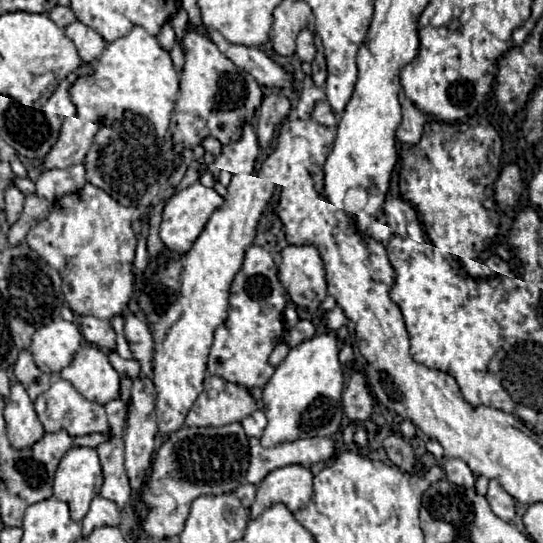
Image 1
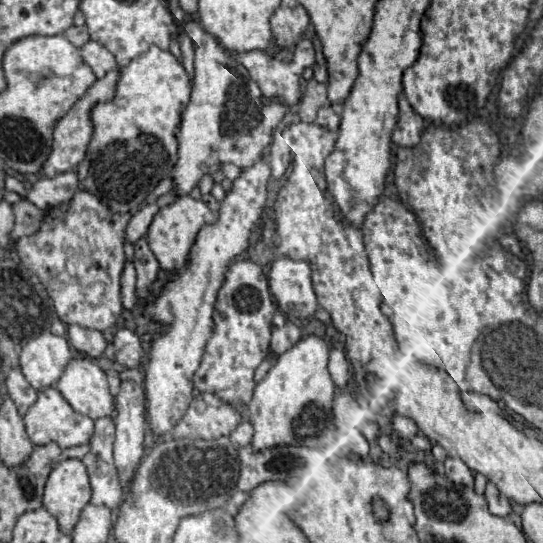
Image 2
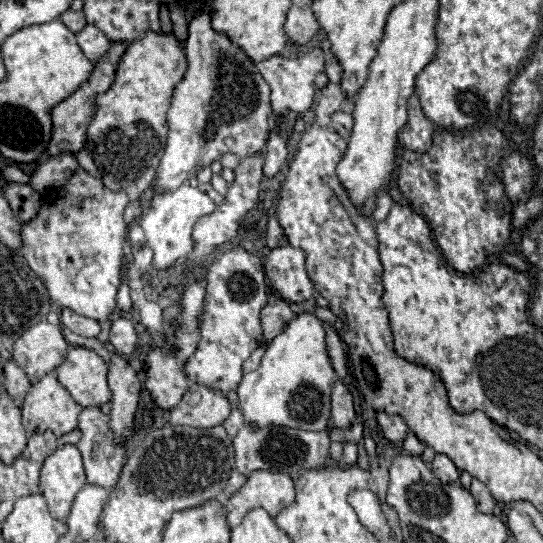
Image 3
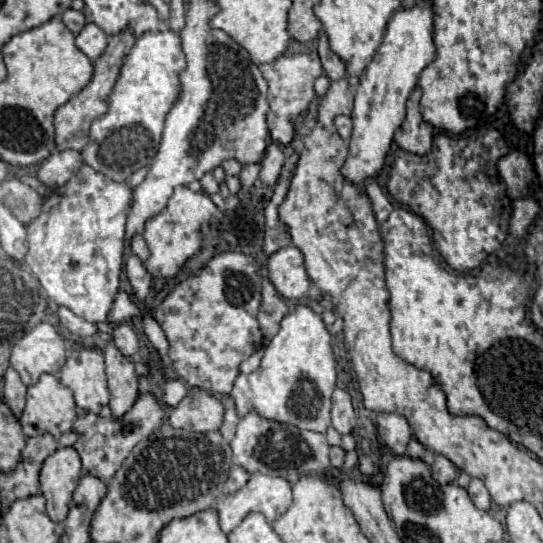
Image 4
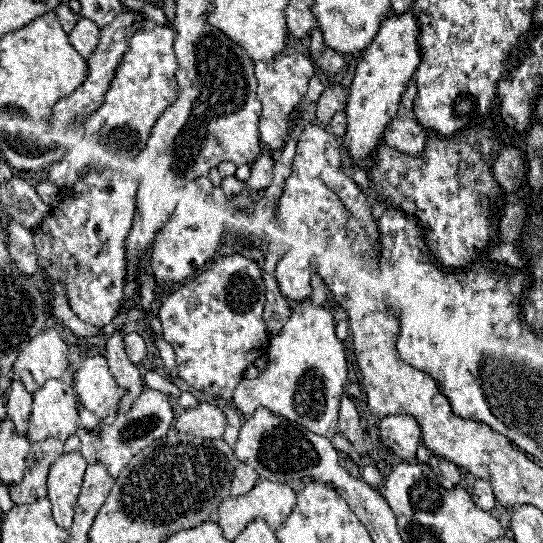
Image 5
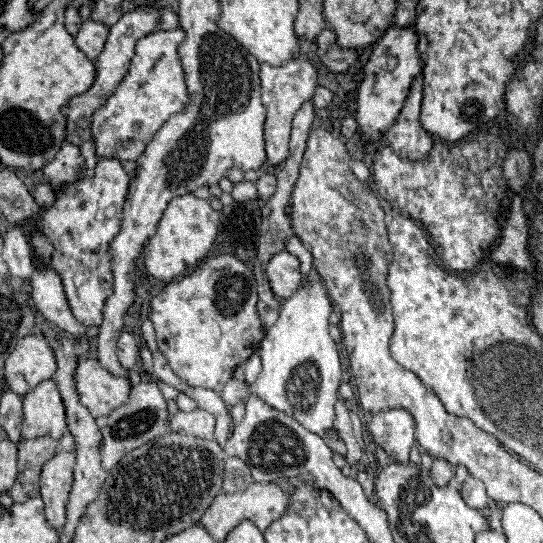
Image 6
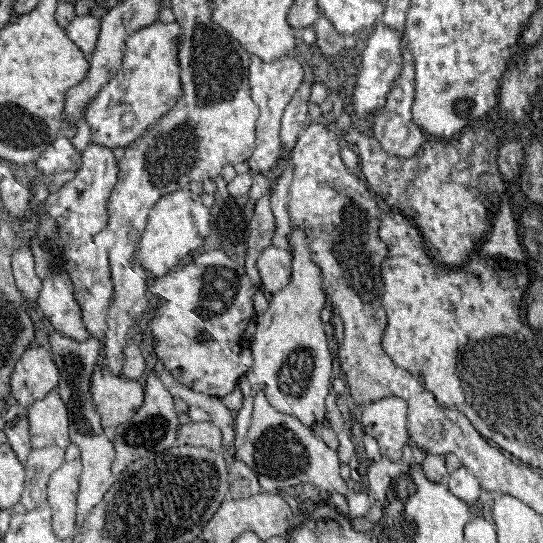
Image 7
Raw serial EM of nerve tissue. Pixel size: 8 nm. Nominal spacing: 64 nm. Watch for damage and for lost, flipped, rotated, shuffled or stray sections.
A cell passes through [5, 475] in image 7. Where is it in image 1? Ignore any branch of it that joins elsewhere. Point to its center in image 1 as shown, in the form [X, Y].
[24, 430]

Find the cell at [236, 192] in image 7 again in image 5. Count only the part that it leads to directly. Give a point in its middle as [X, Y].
[232, 187]

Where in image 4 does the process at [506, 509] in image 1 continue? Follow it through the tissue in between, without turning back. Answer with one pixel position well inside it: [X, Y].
[477, 491]

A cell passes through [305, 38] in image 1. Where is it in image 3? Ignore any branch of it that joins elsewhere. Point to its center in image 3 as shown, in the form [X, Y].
[292, 82]

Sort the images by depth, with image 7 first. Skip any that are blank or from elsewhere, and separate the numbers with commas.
7, 6, 5, 4, 3, 2, 1

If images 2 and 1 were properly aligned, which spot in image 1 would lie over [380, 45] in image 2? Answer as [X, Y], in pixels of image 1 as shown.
[380, 44]

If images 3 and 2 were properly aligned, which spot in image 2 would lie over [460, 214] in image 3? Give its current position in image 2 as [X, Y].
[448, 211]

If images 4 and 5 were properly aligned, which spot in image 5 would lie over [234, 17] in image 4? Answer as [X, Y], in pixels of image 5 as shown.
[227, 14]

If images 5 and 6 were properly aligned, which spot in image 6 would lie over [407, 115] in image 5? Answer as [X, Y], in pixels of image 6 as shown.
[414, 118]

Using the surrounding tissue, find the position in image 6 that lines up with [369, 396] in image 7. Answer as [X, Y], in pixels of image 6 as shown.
[377, 403]

